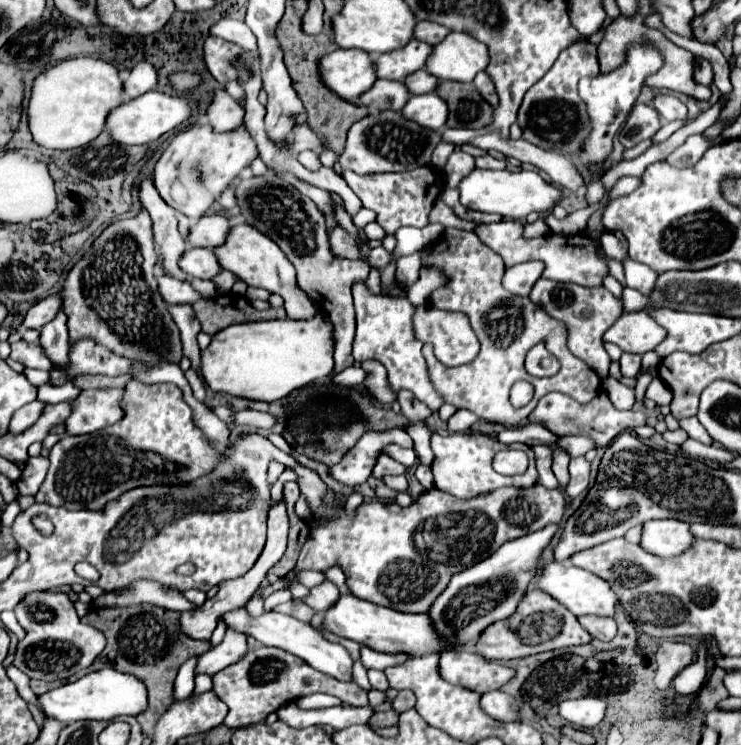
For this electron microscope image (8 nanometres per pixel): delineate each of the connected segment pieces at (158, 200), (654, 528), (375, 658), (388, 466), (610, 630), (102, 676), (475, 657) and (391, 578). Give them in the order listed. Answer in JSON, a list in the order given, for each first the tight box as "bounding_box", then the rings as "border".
[{"bounding_box":[139,178,189,280],"border":[[[149,178],[143,180],[139,186],[139,200],[153,220],[153,234],[155,242],[159,242],[161,246],[163,268],[177,280],[189,280],[189,276],[183,274],[177,266],[177,260],[185,252],[185,240],[177,230],[175,210],[167,202],[163,202],[163,198],[153,186],[153,180]]]},{"bounding_box":[641,520,693,556],"border":[[[649,520],[643,524],[641,542],[643,550],[655,556],[677,556],[689,548],[693,536],[689,524],[681,520]]]},{"bounding_box":[361,646,411,670],"border":[[[363,646],[363,656],[361,656],[361,662],[367,670],[385,670],[389,666],[397,666],[401,664],[403,660],[409,660],[411,656],[407,654],[383,654],[383,652],[377,652],[377,650],[371,650],[367,646]]]},{"bounding_box":[372,454,407,480],"border":[[[380,454],[372,475],[376,479],[383,480],[385,476],[399,476],[399,474],[405,474],[405,472],[407,472],[407,468],[403,464],[395,462],[393,458],[386,454]]]},{"bounding_box":[579,616,617,642],"border":[[[579,616],[579,624],[597,640],[609,642],[617,634],[617,626],[613,618],[599,618],[599,616]]]},{"bounding_box":[39,668,147,724],"border":[[[105,668],[41,694],[39,708],[43,716],[59,718],[59,722],[67,724],[75,720],[111,720],[115,716],[133,716],[143,712],[147,708],[147,690],[135,676]]]},{"bounding_box":[439,650,513,694],"border":[[[449,650],[441,654],[439,660],[439,676],[443,680],[479,694],[501,688],[513,674],[511,668],[499,662],[489,662],[473,650]]]},{"bounding_box":[287,484,565,612],"border":[[[539,484],[531,488],[499,488],[495,492],[475,496],[469,500],[459,500],[447,492],[431,488],[419,496],[409,508],[401,508],[399,504],[383,504],[383,502],[363,502],[357,508],[357,518],[349,520],[345,510],[339,520],[319,522],[311,528],[309,540],[305,542],[301,556],[287,578],[296,581],[296,572],[300,570],[327,570],[335,562],[341,562],[341,568],[347,576],[345,584],[349,592],[361,600],[387,606],[399,612],[427,612],[433,600],[445,590],[451,576],[485,560],[491,556],[501,544],[507,540],[515,540],[537,532],[549,524],[559,524],[565,510],[565,498],[561,490],[547,490]]]}]

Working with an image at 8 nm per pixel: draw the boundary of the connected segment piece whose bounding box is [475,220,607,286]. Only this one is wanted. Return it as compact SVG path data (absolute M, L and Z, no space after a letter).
M503 220L499 224L479 224L475 228L475 234L479 240L495 250L507 268L519 264L519 262L529 262L529 260L539 260L545 264L543 278L549 280L559 280L559 282L573 282L579 286L599 286L601 278L607 274L607 266L603 260L595 256L595 246L593 240L587 234L575 234L575 236L559 236L559 234L549 234L541 238L525 238L523 236L523 222L519 220Z

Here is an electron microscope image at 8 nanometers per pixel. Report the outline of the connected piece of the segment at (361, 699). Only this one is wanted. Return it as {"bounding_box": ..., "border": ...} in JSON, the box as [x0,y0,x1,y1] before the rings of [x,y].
{"bounding_box":[213,646,369,728],"border":[[[267,646],[247,650],[239,662],[219,670],[213,676],[213,690],[215,690],[217,698],[229,706],[229,712],[225,716],[227,728],[241,728],[241,726],[263,722],[267,714],[277,712],[281,706],[291,704],[313,692],[333,694],[343,704],[349,704],[349,706],[367,706],[369,704],[367,692],[363,688],[359,688],[355,682],[337,682],[337,678],[317,672],[301,658],[287,654],[287,650],[267,648]]]}

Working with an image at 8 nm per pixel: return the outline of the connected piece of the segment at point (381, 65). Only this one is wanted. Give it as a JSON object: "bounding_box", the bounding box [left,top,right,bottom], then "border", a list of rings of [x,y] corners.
{"bounding_box":[375,40,431,80],"border":[[[411,40],[407,46],[381,54],[375,60],[377,78],[387,80],[405,80],[405,76],[421,70],[425,66],[427,56],[431,54],[431,46],[419,40]]]}

